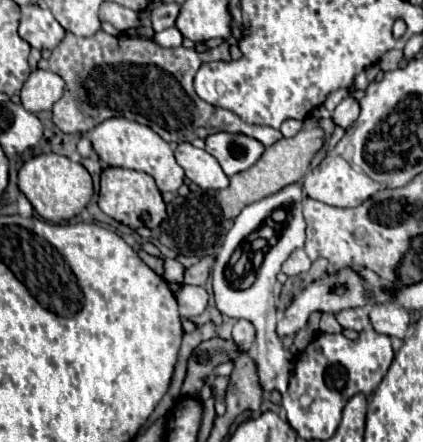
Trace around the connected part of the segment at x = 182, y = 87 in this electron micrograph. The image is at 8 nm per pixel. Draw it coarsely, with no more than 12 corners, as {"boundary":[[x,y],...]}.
{"boundary":[[66,33],[48,59],[66,81],[52,107],[64,133],[110,117],[164,141],[240,133],[272,147],[196,95],[206,57],[138,37]]}

